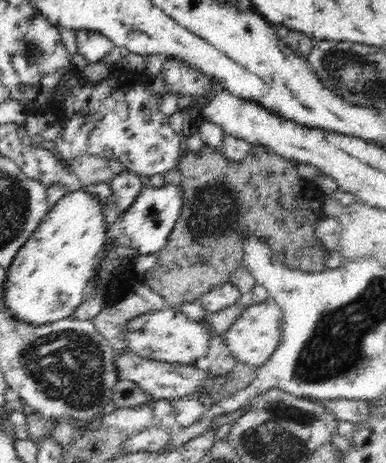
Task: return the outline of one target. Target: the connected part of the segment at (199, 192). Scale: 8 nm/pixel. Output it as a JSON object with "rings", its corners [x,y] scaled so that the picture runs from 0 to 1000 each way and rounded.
{"rings":[[[528,313],[516,330],[484,324],[461,348],[472,454],[430,531],[404,546],[409,581],[399,600],[433,663],[461,667],[552,622],[596,611],[596,592],[630,568],[637,510],[622,497],[637,492],[637,471],[632,428],[611,428],[611,410],[663,410],[663,393],[642,384],[642,367],[611,376],[601,359],[632,359],[632,346],[596,346],[570,322],[541,313]]]}

